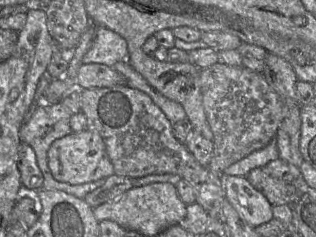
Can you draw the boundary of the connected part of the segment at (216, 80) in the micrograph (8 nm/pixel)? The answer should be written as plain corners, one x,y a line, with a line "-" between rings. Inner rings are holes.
216,63
200,70
199,81
203,107
213,133
213,154
207,169
221,177
226,168
276,139
284,105
262,73
244,66

